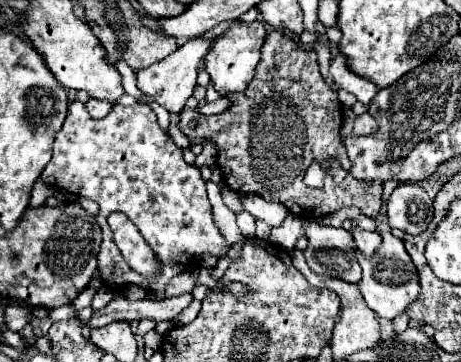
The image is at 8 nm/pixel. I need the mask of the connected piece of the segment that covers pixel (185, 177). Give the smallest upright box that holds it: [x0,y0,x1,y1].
[40,101,226,299]

